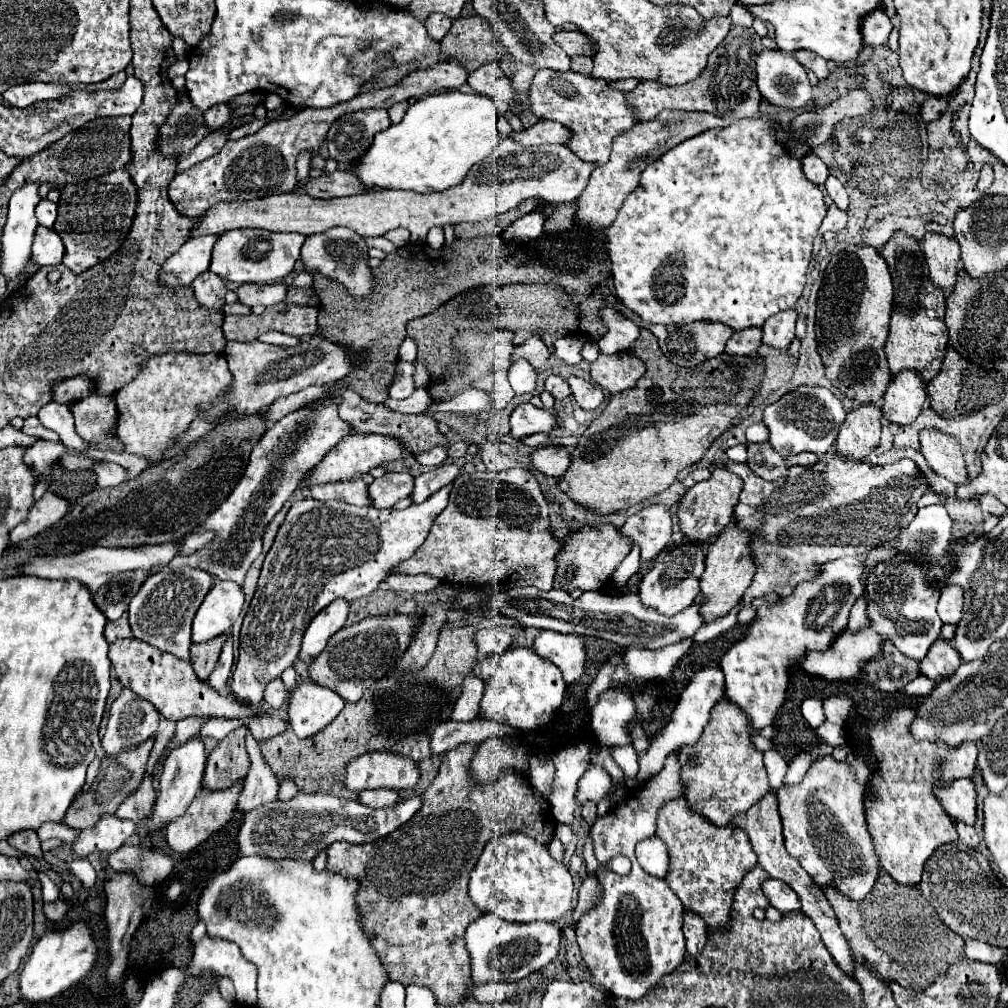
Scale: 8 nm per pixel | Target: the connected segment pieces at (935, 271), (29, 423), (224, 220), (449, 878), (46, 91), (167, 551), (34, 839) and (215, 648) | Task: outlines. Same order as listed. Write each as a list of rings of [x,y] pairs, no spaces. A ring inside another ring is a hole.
[[[928,233],[922,243],[922,251],[930,269],[930,281],[944,293],[950,295],[956,277],[958,277],[958,265],[960,265],[960,247],[954,239],[948,239],[944,235]]]
[[[28,417],[28,419],[24,421],[22,431],[24,431],[26,435],[32,435],[32,437],[40,437],[40,439],[48,439],[48,441],[60,441],[54,431],[42,427],[42,423],[38,421],[38,417]]]
[[[500,137],[496,149],[498,155],[476,163],[466,179],[448,191],[426,195],[414,191],[374,191],[336,199],[314,199],[310,195],[284,193],[246,203],[218,203],[200,217],[200,227],[192,231],[192,237],[208,233],[220,235],[230,229],[294,231],[312,235],[332,227],[348,227],[360,237],[378,237],[390,229],[404,227],[410,231],[410,243],[424,243],[432,227],[484,221],[518,207],[526,199],[536,199],[548,205],[574,203],[596,167],[596,163],[578,159],[568,147],[562,145],[522,147],[520,143],[512,143],[508,137]]]
[[[464,743],[444,755],[440,773],[422,793],[422,809],[410,823],[374,843],[332,843],[328,847],[326,861],[326,871],[344,875],[348,879],[358,879],[360,889],[356,903],[362,927],[370,935],[370,943],[386,967],[388,977],[404,985],[428,987],[440,1005],[454,1005],[466,999],[466,989],[470,983],[470,957],[464,945],[464,933],[466,927],[480,917],[480,911],[474,907],[474,903],[470,903],[468,897],[468,879],[486,843],[498,835],[522,831],[534,841],[546,845],[554,837],[556,825],[550,805],[544,805],[544,797],[530,785],[524,775],[504,773],[492,787],[478,787],[468,775],[468,765],[474,753],[476,745]]]
[[[24,83],[24,85],[14,85],[4,93],[4,99],[14,105],[14,107],[28,107],[36,101],[42,99],[58,99],[66,93],[66,87],[54,87],[46,83]]]
[[[202,531],[202,533],[186,533],[178,541],[162,543],[162,545],[144,545],[144,547],[130,547],[130,549],[108,549],[108,547],[88,547],[86,551],[80,551],[78,555],[58,555],[58,557],[34,557],[28,565],[22,567],[24,575],[44,577],[44,579],[76,579],[80,581],[90,593],[96,593],[98,587],[108,583],[118,573],[134,573],[134,571],[152,571],[152,569],[164,569],[176,555],[192,555],[212,543],[214,531]]]
[[[32,830],[15,833],[7,839],[8,843],[20,852],[43,859],[43,851],[37,833]]]
[[[224,635],[214,637],[214,639],[206,641],[206,643],[198,643],[198,645],[190,647],[192,667],[194,667],[194,671],[196,671],[200,681],[206,681],[210,677],[210,673],[214,671],[214,667],[218,663],[218,657],[220,657],[222,641],[224,641]]]

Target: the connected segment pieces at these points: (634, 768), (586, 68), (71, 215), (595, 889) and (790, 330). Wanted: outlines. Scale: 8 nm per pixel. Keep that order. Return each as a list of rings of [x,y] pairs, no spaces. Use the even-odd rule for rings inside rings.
[[[632,745],[612,747],[612,757],[622,767],[626,777],[636,777],[636,773],[638,773],[638,753]]]
[[[580,55],[574,57],[572,59],[572,71],[582,73],[582,75],[590,75],[592,73],[592,59],[590,57],[586,59],[586,57],[580,57]]]
[[[126,169],[106,173],[98,179],[88,179],[86,183],[62,187],[58,201],[58,219],[54,231],[62,237],[66,253],[64,265],[72,273],[82,273],[96,263],[108,259],[126,239],[136,211],[136,187]]]
[[[586,875],[582,885],[580,885],[580,895],[578,895],[578,905],[572,913],[572,921],[570,925],[576,925],[580,915],[590,911],[590,907],[594,907],[594,903],[598,901],[598,895],[602,895],[602,889],[598,887],[598,879],[596,875]]]
[[[780,311],[778,315],[770,317],[762,327],[762,343],[774,349],[786,349],[794,339],[794,325],[796,325],[796,311]]]

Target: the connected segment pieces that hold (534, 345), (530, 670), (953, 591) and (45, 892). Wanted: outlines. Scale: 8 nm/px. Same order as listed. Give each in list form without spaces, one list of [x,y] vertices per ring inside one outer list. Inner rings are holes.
[[[536,335],[528,341],[524,341],[520,345],[520,349],[514,349],[512,351],[512,363],[516,363],[518,359],[526,359],[528,363],[532,363],[536,369],[544,369],[544,365],[548,363],[548,357],[550,357],[550,349],[544,345],[542,339],[538,339]]]
[[[510,649],[504,655],[488,657],[474,665],[474,675],[486,685],[480,701],[480,714],[486,719],[504,721],[516,729],[534,730],[546,725],[564,701],[566,685],[560,669],[550,661],[540,659],[532,649]]]
[[[948,583],[940,589],[940,601],[938,601],[938,615],[942,623],[956,625],[962,617],[962,593],[964,589],[960,585]]]
[[[39,869],[36,871],[42,885],[42,901],[44,901],[44,903],[48,903],[58,899],[59,888],[56,886],[56,884],[44,872],[40,871]]]

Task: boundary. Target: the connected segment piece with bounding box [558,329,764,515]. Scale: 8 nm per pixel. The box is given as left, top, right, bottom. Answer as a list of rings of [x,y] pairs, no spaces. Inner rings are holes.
[[[640,329],[640,337],[630,345],[628,351],[644,361],[646,373],[632,389],[610,395],[606,409],[582,433],[578,445],[570,453],[570,467],[562,479],[558,479],[560,491],[564,491],[580,507],[598,515],[626,511],[628,507],[668,489],[676,481],[678,473],[700,461],[712,441],[730,427],[732,419],[750,403],[762,381],[764,365],[760,361],[756,363],[750,357],[730,357],[726,353],[704,361],[694,369],[676,367],[662,355],[658,339],[648,329]]]

